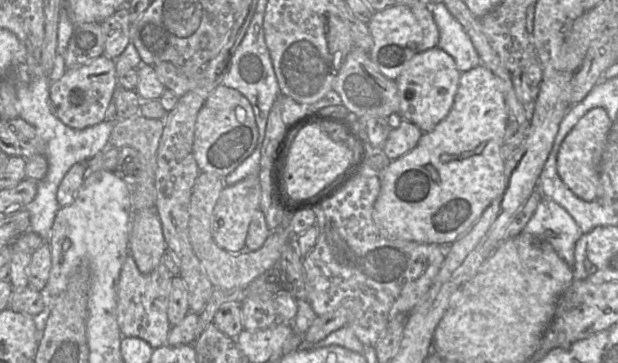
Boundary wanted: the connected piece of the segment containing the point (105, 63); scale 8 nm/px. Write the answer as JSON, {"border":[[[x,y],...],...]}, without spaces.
{"border":[[[102,55],[94,59],[91,63],[80,68],[66,70],[61,79],[51,83],[50,100],[56,107],[57,117],[65,125],[74,129],[82,130],[105,121],[107,108],[113,99],[113,95],[117,86],[118,81],[116,75],[116,60]]]}

